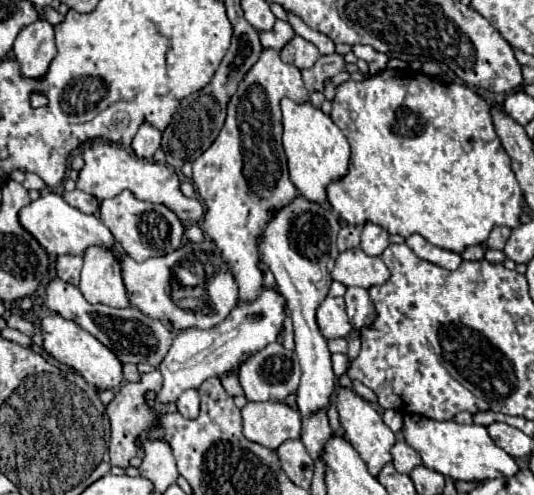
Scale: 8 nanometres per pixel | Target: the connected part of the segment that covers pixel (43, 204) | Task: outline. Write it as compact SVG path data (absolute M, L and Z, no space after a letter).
M42 193L40 199L20 209L20 225L28 231L48 255L82 255L90 245L104 245L116 253L112 233L102 225L96 215L86 215L74 207L70 207L58 193Z

